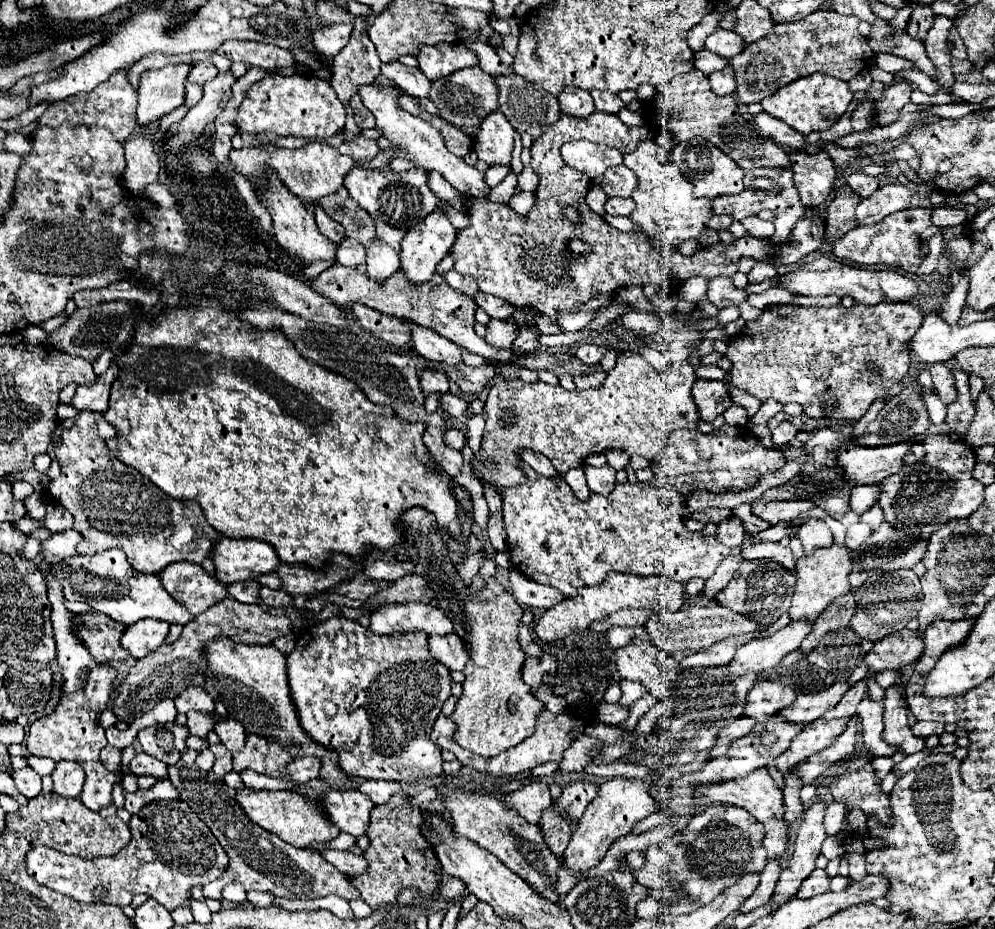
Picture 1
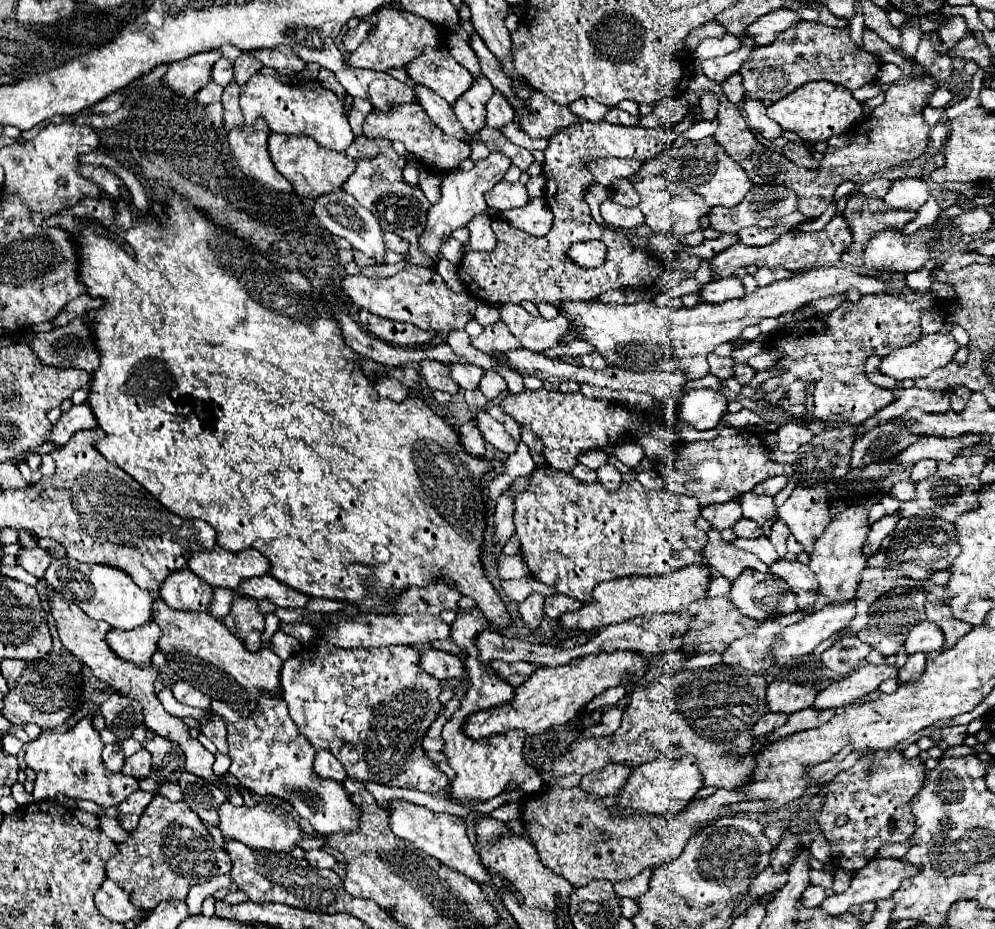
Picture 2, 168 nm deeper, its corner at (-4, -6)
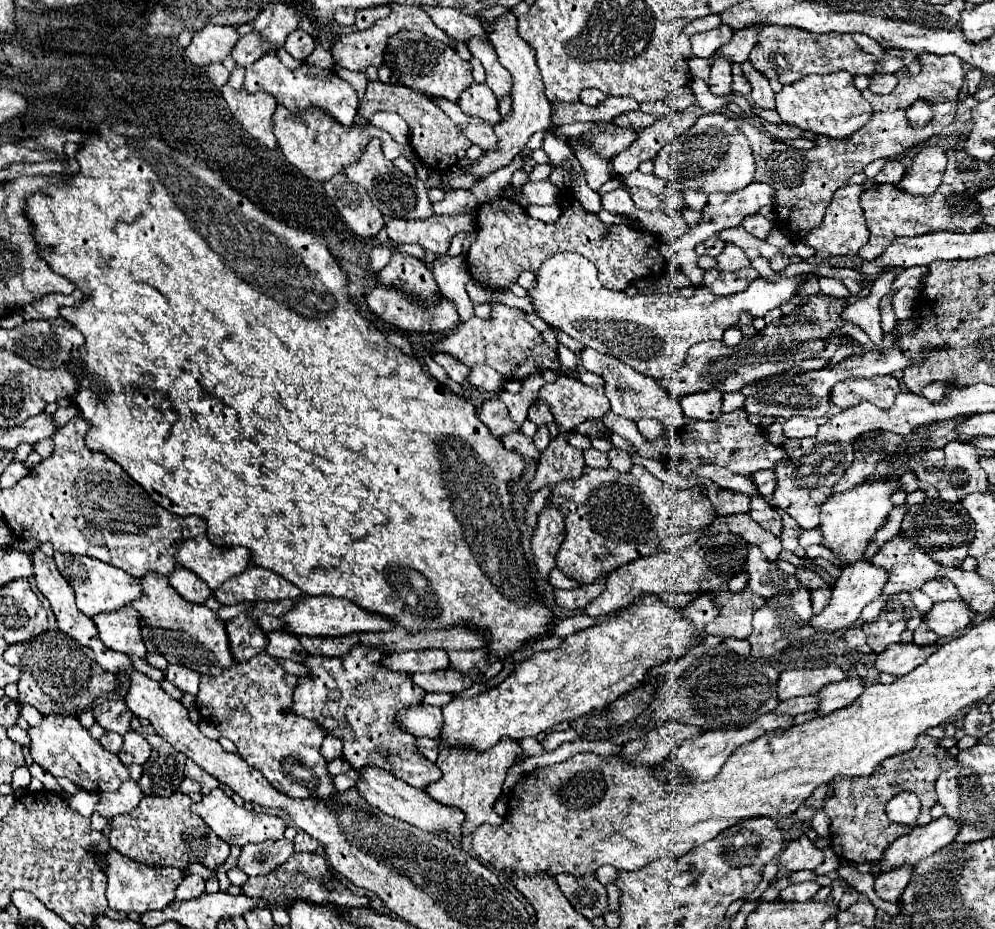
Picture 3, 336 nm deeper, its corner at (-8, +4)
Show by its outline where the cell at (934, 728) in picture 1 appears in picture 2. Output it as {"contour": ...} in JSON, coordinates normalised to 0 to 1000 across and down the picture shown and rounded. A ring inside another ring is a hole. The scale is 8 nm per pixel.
{"contour":[[[955,781],[955,784],[949,784],[947,797],[949,797],[953,803],[965,803],[965,801],[969,801],[971,792],[973,792],[971,781]]]}

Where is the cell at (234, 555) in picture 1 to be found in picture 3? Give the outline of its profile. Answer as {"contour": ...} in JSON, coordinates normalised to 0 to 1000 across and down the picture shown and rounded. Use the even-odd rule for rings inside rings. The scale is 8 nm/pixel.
{"contour":[[[207,577],[187,581],[177,594],[177,605],[197,616],[211,631],[211,635],[217,635],[225,624],[249,611],[251,601],[249,590],[217,588]]]}

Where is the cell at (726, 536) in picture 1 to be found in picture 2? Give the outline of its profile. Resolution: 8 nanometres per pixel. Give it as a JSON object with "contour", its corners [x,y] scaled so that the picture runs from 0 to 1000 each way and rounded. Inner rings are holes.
{"contour":[[[746,558],[744,562],[740,562],[738,566],[742,579],[762,579],[762,577],[768,577],[768,571],[762,562],[756,562],[752,558]]]}

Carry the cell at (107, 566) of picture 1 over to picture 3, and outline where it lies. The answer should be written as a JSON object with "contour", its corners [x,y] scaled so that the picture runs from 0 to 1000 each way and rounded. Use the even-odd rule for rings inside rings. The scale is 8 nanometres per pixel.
{"contour":[[[54,594],[54,605],[56,605],[60,618],[74,633],[76,652],[86,663],[96,663],[101,659],[113,659],[117,654],[131,652],[135,646],[141,646],[141,637],[143,637],[141,626],[117,609],[111,609],[111,607],[101,605],[96,601],[78,598],[78,596],[62,596],[62,594]]]}

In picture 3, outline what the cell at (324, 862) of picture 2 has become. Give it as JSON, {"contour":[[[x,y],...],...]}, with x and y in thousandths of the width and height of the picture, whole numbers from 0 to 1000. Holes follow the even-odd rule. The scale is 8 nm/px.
{"contour":[[[299,896],[297,898],[297,902],[295,902],[295,913],[297,913],[297,917],[318,917],[318,913],[320,913],[322,909],[320,909],[320,904],[316,904],[316,902],[312,902],[308,896]]]}

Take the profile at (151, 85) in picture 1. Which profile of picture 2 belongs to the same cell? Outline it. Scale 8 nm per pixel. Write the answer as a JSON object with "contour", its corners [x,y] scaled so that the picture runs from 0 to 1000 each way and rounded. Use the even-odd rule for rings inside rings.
{"contour":[[[211,54],[211,56],[193,58],[185,65],[173,67],[165,82],[165,88],[179,101],[193,105],[205,90],[213,86],[213,71],[221,62],[223,62],[221,54]]]}

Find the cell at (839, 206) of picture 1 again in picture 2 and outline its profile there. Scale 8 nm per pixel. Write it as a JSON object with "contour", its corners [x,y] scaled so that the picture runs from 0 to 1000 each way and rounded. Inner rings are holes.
{"contour":[[[860,207],[852,215],[848,233],[852,235],[852,241],[856,243],[858,260],[852,267],[852,271],[846,276],[846,284],[866,286],[866,282],[868,282],[866,271],[872,265],[874,256],[878,252],[894,248],[894,245],[907,248],[913,239],[917,239],[921,235],[921,228],[896,226],[894,222],[890,222],[888,215],[872,213],[872,211]]]}

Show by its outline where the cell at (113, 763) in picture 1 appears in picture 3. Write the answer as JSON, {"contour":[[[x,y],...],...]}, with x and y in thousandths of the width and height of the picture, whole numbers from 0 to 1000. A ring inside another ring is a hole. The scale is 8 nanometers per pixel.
{"contour":[[[107,788],[103,794],[101,794],[101,801],[109,807],[109,809],[119,809],[121,807],[121,801],[123,801],[123,792],[119,788]]]}

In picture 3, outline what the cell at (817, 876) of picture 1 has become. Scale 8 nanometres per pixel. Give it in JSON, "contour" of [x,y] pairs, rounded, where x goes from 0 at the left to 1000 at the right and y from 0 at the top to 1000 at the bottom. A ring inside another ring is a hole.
{"contour":[[[822,949],[796,952],[796,954],[788,956],[788,958],[784,960],[782,967],[790,967],[790,964],[792,964],[792,969],[804,969],[804,971],[810,971],[810,969],[816,969],[824,956],[826,956],[826,954],[824,954]]]}

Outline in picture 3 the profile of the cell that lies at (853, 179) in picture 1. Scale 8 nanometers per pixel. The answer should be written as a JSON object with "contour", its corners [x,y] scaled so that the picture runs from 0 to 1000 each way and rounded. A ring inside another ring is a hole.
{"contour":[[[894,172],[878,192],[880,198],[903,198],[905,189],[909,189],[909,179],[903,172]]]}

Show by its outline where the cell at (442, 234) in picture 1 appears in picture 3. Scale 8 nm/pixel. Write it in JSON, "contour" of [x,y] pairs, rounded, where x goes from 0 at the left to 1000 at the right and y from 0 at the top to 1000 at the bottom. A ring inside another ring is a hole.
{"contour":[[[509,13],[509,15],[505,15],[505,17],[496,19],[496,22],[498,22],[498,34],[494,34],[494,39],[490,39],[490,43],[494,43],[494,50],[496,50],[496,54],[501,58],[503,69],[517,84],[517,93],[515,93],[515,99],[513,99],[515,121],[496,136],[498,149],[503,151],[503,164],[486,164],[482,170],[472,174],[472,181],[468,183],[468,187],[476,189],[478,196],[484,196],[494,185],[511,179],[519,170],[519,166],[523,166],[527,161],[531,149],[537,142],[551,138],[553,123],[555,123],[553,121],[553,110],[547,103],[547,88],[545,88],[543,75],[541,75],[541,69],[539,69],[539,56],[537,56],[537,52],[531,52],[531,47],[527,47],[527,43],[519,34],[521,19],[515,13]]]}

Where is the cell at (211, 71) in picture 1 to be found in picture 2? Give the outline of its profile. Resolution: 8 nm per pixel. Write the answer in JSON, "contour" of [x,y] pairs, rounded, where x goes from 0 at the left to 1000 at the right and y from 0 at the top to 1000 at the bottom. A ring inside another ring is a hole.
{"contour":[[[221,62],[213,73],[213,86],[221,93],[229,93],[235,86],[235,67]]]}

